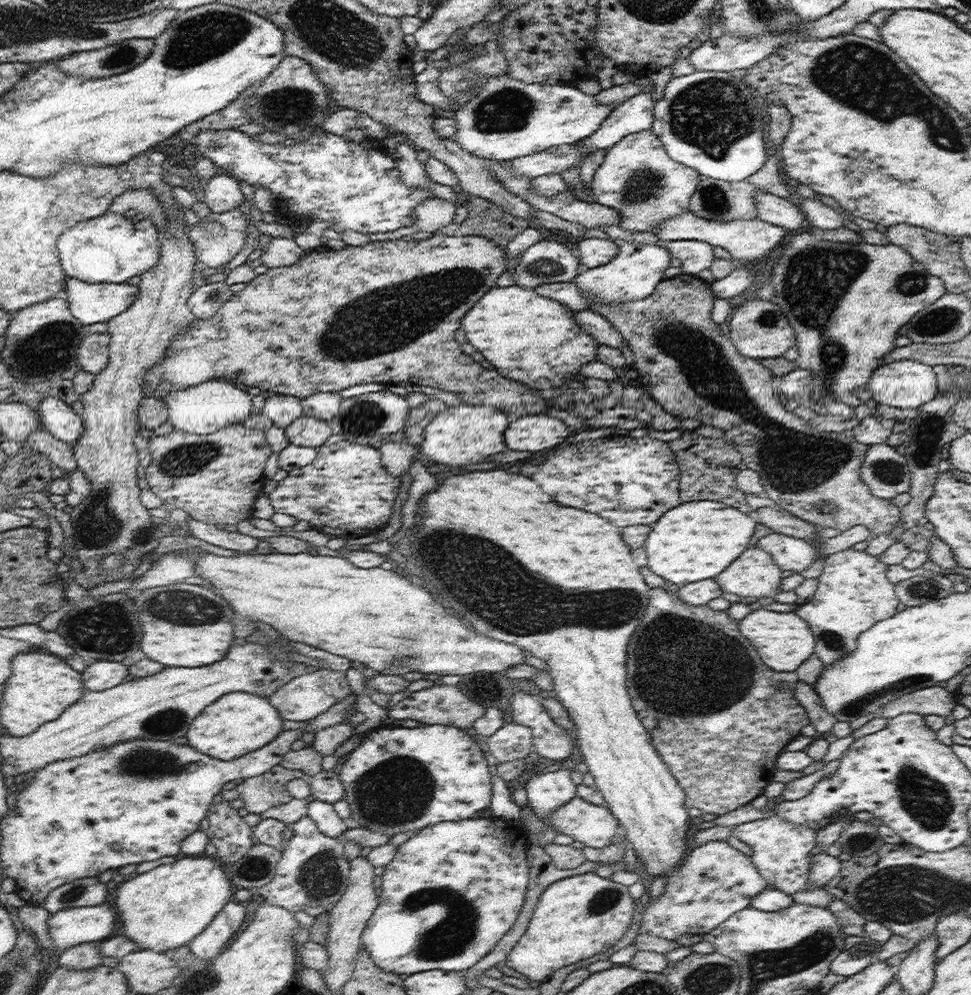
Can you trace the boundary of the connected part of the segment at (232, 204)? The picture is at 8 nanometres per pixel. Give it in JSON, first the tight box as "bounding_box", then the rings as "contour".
{"bounding_box":[204,171,249,213],"contour":[[[221,171],[207,181],[204,190],[205,203],[211,212],[215,213],[239,208],[249,195],[248,190],[238,178]]]}

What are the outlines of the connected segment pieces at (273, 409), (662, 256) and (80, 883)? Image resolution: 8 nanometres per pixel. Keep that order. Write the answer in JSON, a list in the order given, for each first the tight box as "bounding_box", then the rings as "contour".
[{"bounding_box":[263,393,303,430],"contour":[[[278,393],[277,396],[266,398],[263,414],[269,418],[273,426],[285,430],[294,420],[303,415],[301,399]]]},{"bounding_box":[575,240,670,308],"contour":[[[615,240],[619,246],[618,256],[608,264],[596,268],[582,269],[581,273],[575,276],[575,283],[581,294],[587,300],[588,308],[593,302],[626,302],[630,300],[644,300],[650,296],[664,279],[664,271],[670,268],[670,253],[663,243],[660,246],[655,244],[631,244],[625,240]]]},{"bounding_box":[40,877,106,913],"contour":[[[86,877],[54,888],[40,907],[48,913],[82,906],[98,906],[106,900],[106,886],[97,877]]]}]

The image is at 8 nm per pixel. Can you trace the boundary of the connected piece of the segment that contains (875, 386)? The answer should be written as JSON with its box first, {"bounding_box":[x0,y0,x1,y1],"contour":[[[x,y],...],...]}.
{"bounding_box":[867,360,939,409],"contour":[[[897,360],[880,365],[870,377],[867,387],[877,404],[899,409],[918,409],[939,394],[933,367],[918,360]]]}

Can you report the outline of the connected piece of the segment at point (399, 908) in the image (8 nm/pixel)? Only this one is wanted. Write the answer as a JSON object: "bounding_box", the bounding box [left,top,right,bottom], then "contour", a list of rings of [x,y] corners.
{"bounding_box":[362,816,530,976],"contour":[[[475,816],[456,822],[446,821],[428,825],[426,828],[420,829],[416,836],[412,836],[412,838],[398,846],[392,862],[385,866],[384,874],[379,878],[382,894],[378,898],[376,911],[362,931],[363,949],[370,954],[375,965],[385,971],[407,976],[417,972],[424,972],[427,968],[464,971],[480,962],[482,958],[485,958],[504,935],[512,929],[526,901],[530,873],[527,861],[527,849],[529,848],[530,840],[526,829],[526,826],[517,819]]]}

